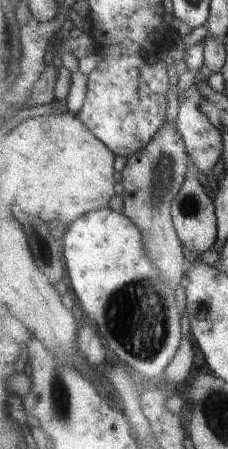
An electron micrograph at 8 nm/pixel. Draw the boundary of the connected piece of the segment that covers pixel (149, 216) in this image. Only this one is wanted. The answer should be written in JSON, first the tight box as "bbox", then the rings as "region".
{"bbox":[122,120,193,284],"region":[[[168,120],[163,130],[145,150],[129,158],[122,171],[126,213],[139,230],[142,230],[145,250],[149,258],[159,270],[163,270],[163,278],[167,278],[173,284],[179,284],[185,275],[188,275],[190,262],[193,259],[183,248],[171,214],[171,204],[183,190],[183,184],[187,182],[191,158],[186,138],[183,138],[178,124]]]}

